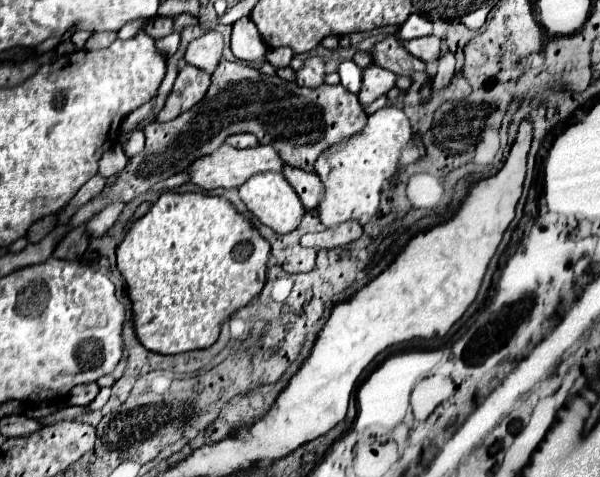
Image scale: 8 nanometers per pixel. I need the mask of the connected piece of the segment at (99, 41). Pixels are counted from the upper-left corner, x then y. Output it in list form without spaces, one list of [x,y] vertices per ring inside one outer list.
[[[93,33],[91,37],[89,37],[89,41],[87,41],[87,47],[85,49],[105,49],[105,47],[109,47],[113,41],[117,39],[117,33]]]

